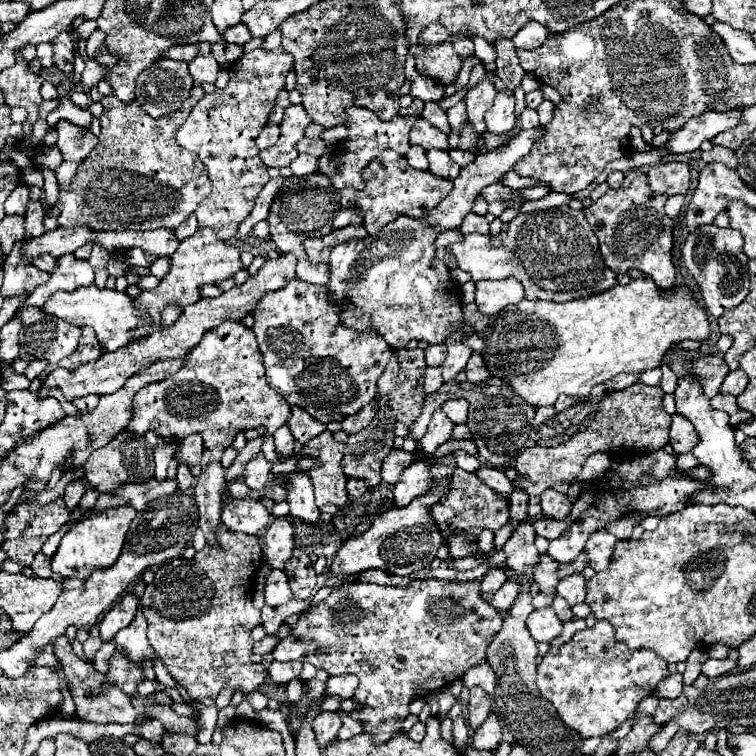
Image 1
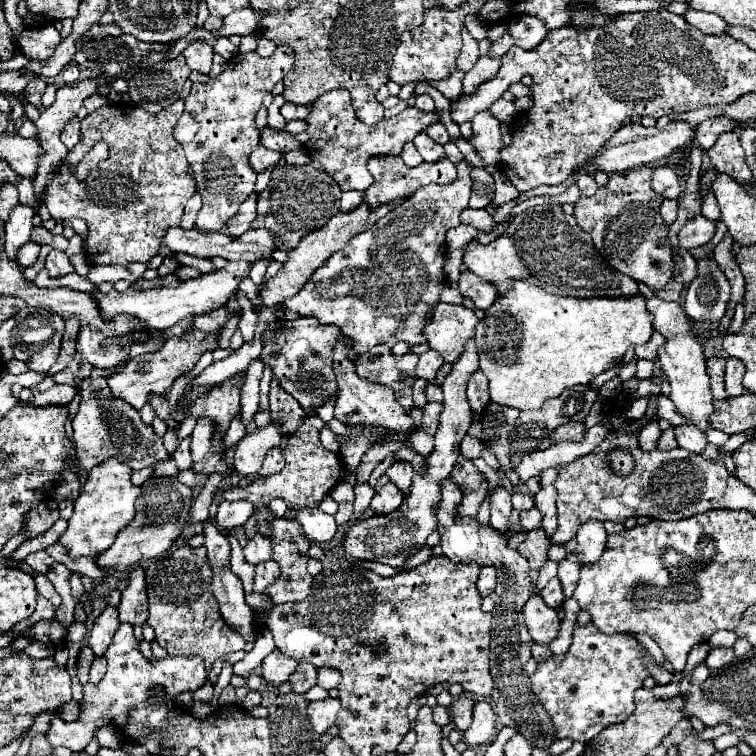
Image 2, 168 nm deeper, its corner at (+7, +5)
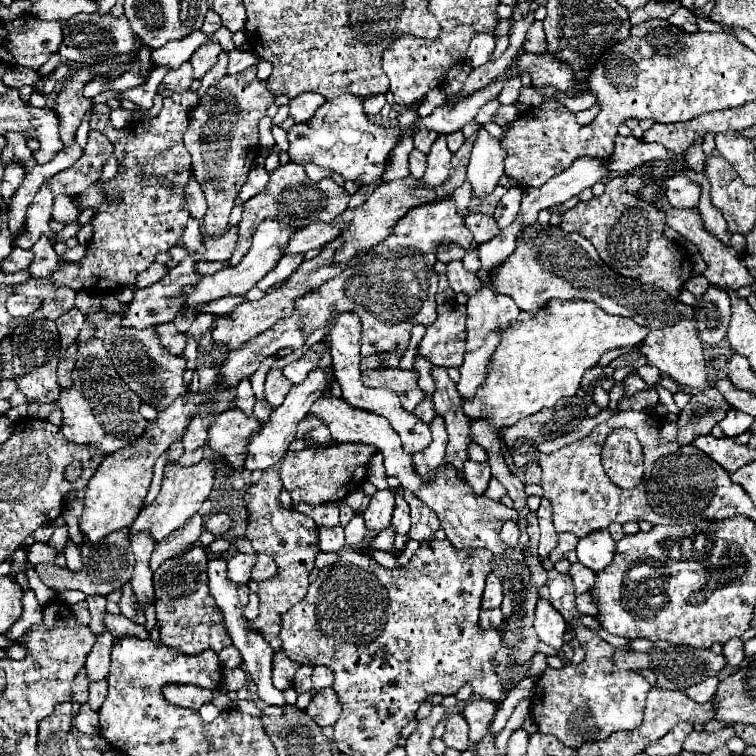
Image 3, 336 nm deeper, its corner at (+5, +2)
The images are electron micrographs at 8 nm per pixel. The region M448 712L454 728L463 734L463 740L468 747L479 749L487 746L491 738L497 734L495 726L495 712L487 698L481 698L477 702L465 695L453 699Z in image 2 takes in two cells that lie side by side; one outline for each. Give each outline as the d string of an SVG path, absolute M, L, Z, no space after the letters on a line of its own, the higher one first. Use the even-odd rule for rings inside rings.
M465 695L453 699L449 705L448 712L454 728L464 732L472 723L472 711L476 702Z
M481 698L474 704L472 723L462 734L468 747L479 749L479 744L486 747L487 742L492 743L491 738L497 734L497 726L495 726L495 712L487 698Z

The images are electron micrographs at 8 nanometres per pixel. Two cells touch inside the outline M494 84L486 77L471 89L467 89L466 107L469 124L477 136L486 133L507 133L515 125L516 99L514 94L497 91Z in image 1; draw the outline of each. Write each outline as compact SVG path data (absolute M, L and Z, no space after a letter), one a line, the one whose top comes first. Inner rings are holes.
M486 77L479 81L471 89L467 89L466 107L469 124L472 125L477 136L486 133L485 114L492 107L496 96L496 88L494 84Z
M497 91L492 107L485 114L487 131L492 133L507 133L515 125L516 99L514 94L505 91Z

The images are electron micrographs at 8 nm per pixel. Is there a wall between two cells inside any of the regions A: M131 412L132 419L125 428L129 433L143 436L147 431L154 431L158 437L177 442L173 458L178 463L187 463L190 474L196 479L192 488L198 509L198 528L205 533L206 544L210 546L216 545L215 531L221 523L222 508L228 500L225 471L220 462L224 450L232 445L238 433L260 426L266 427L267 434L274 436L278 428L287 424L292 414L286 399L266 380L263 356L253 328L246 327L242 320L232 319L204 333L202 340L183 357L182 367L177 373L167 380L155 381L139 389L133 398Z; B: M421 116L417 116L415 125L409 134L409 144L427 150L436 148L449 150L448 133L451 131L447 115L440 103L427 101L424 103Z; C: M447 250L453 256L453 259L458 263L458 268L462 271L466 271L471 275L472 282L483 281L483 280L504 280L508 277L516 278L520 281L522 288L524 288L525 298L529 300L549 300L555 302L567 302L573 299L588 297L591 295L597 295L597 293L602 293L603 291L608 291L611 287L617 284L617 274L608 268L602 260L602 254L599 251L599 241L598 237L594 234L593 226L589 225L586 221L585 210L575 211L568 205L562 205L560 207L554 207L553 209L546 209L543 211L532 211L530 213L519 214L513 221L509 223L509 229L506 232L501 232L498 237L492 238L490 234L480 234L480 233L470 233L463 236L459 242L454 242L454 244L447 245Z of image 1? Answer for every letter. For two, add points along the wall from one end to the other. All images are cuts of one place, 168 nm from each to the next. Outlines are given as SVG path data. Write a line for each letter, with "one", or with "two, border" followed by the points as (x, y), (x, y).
A: two, border (177, 442), (193, 432), (196, 432), (201, 437), (200, 472), (196, 479)
B: two, border (421, 116), (434, 125), (447, 135)
C: one

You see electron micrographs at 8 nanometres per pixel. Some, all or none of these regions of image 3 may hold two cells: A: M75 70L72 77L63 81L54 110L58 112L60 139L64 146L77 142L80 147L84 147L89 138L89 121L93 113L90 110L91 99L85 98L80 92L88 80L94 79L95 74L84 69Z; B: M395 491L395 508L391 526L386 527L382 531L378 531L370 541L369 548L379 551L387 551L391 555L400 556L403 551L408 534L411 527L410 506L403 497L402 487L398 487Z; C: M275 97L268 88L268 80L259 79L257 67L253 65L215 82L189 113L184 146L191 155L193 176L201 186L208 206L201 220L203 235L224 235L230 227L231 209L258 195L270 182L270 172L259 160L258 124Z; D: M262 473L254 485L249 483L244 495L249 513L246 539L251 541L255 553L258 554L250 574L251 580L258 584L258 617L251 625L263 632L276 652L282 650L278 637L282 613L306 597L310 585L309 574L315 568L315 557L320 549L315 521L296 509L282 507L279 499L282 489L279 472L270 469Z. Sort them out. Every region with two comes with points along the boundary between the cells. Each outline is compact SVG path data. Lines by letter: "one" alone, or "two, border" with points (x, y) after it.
A: two, border (89, 109), (76, 128), (74, 133), (76, 141)
B: two, border (391, 525), (395, 532), (394, 548), (400, 553)
C: two, border (259, 160), (248, 170), (246, 181), (240, 187), (237, 202)
D: two, border (258, 554), (268, 554), (274, 560), (277, 568), (275, 574), (258, 584)

